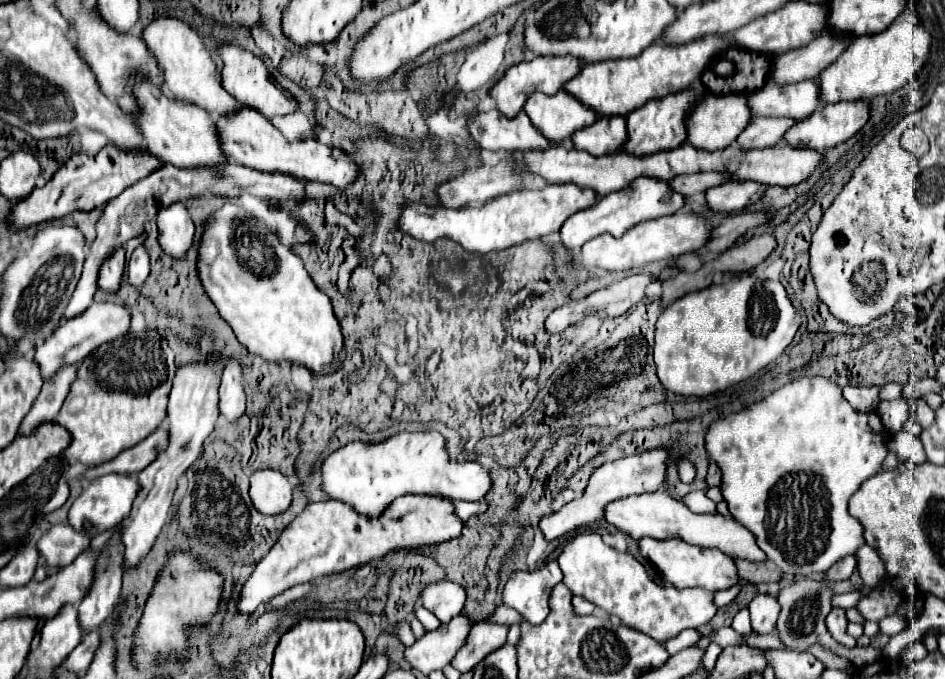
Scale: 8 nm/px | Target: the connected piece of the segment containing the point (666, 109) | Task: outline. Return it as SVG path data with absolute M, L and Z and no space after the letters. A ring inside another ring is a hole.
M703 87L687 89L685 93L673 93L667 97L659 97L655 101L649 101L643 107L631 111L627 117L627 141L623 145L623 151L631 153L631 155L653 155L659 151L679 147L687 137L687 131L685 131L687 109L699 99L699 95L703 91L705 91Z

